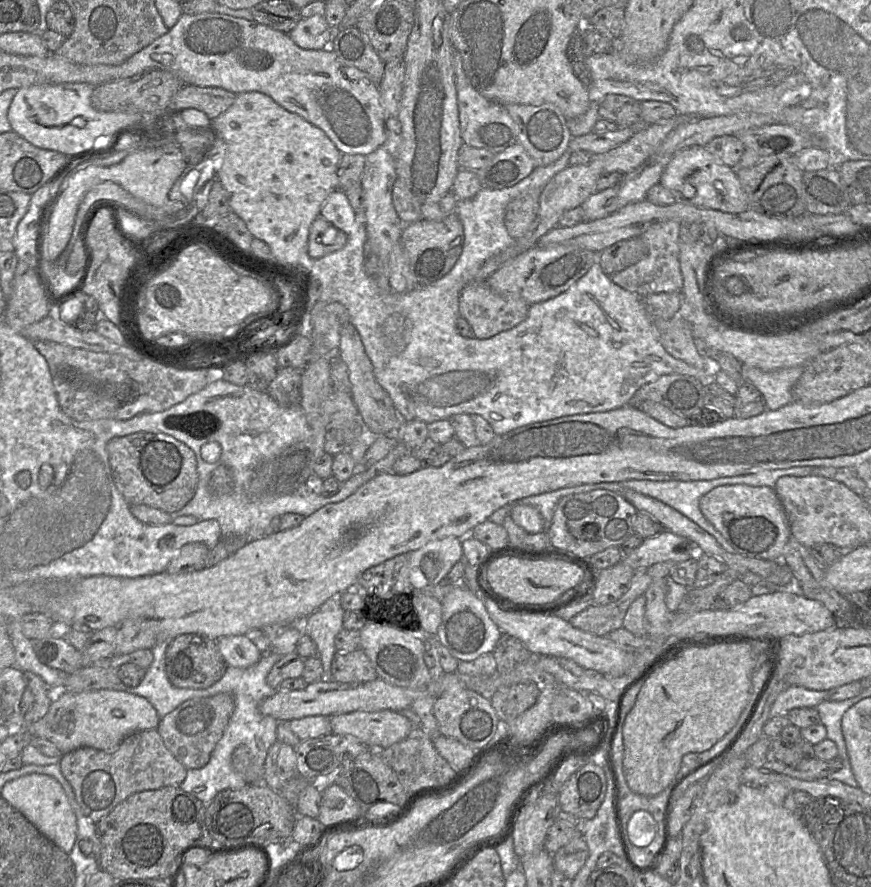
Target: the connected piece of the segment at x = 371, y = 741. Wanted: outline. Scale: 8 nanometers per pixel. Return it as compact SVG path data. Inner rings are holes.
M392 710L354 711L329 717L332 733L355 736L379 751L405 739L414 728L407 717Z

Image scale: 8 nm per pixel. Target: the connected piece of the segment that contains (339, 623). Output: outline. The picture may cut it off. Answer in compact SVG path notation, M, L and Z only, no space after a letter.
M332 597L301 624L303 633L308 634L317 645L317 656L323 665L323 675L320 680L333 680L331 666L337 654L335 637L343 628L344 612L340 597Z

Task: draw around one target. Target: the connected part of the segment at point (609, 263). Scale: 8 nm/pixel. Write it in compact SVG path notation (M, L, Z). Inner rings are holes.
M640 235L621 240L603 249L597 256L602 270L608 275L637 263L647 253L647 246Z

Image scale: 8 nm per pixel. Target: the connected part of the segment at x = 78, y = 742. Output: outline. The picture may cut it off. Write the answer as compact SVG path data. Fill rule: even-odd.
M112 689L56 692L47 713L29 727L32 736L51 741L63 754L82 747L114 751L129 735L157 729L159 715L144 697Z

